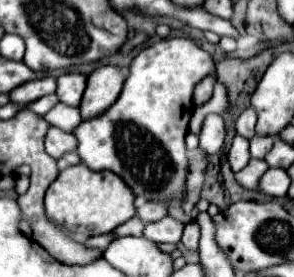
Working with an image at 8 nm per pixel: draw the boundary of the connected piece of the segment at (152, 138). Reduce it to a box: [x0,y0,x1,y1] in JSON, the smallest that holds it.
[75,37,215,223]

